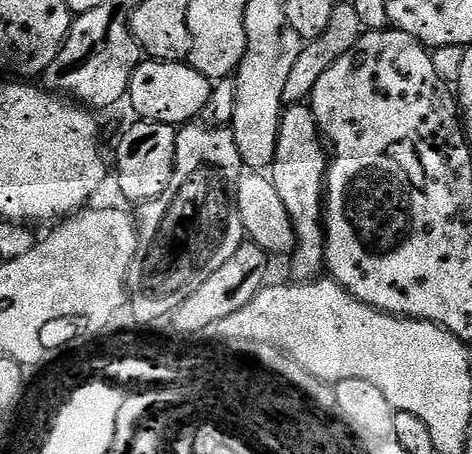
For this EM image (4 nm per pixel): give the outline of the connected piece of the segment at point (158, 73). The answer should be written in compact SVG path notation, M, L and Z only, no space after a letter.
M144 59L130 75L126 101L132 104L137 118L183 127L201 116L213 86L206 75L184 61Z

